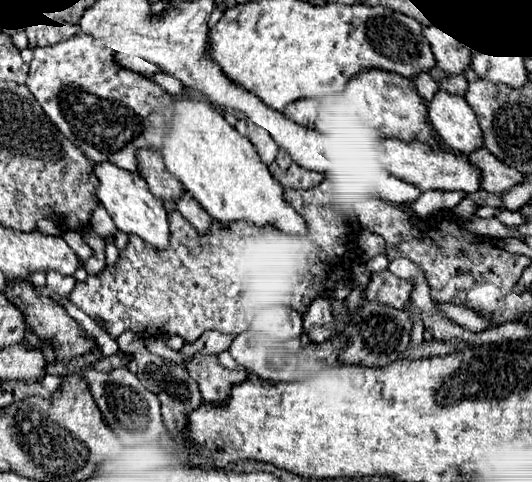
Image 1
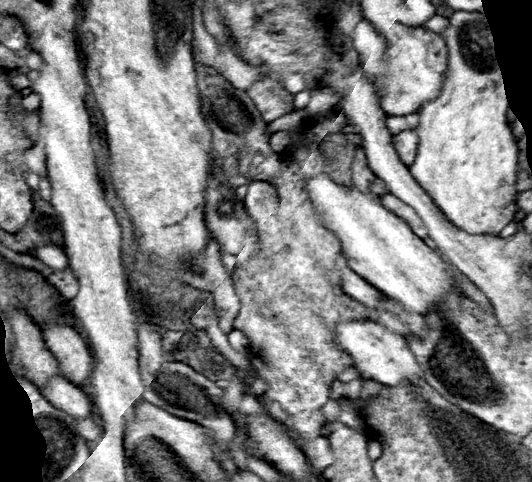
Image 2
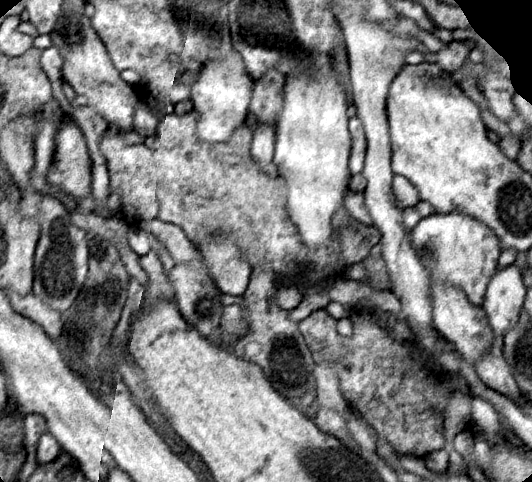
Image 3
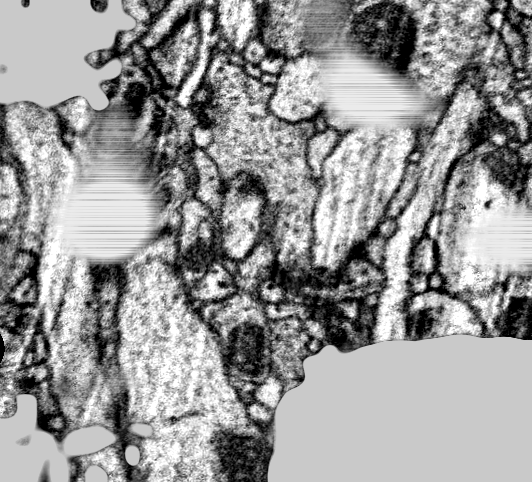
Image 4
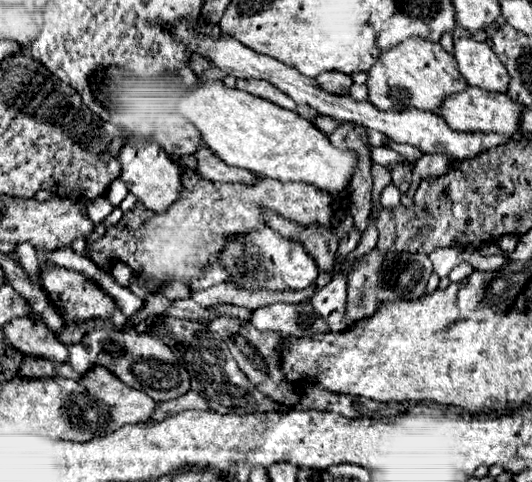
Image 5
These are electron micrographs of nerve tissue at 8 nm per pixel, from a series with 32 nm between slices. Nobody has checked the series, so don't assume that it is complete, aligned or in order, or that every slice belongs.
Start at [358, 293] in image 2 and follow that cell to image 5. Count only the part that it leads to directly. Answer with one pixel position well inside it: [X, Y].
[214, 170]

